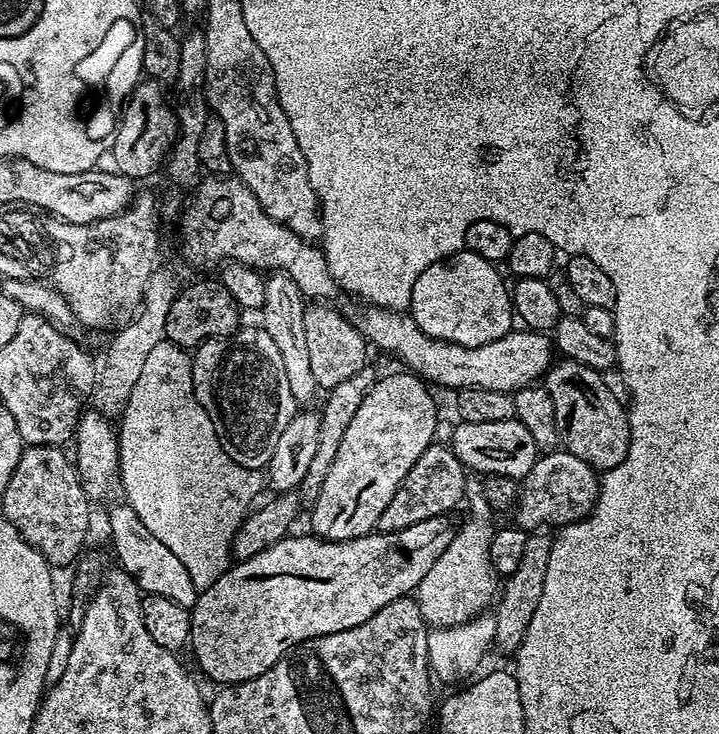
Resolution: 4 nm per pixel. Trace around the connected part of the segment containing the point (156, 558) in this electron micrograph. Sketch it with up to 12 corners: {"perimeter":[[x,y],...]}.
{"perimeter":[[126,502],[109,506],[115,563],[191,610],[180,559]]}

